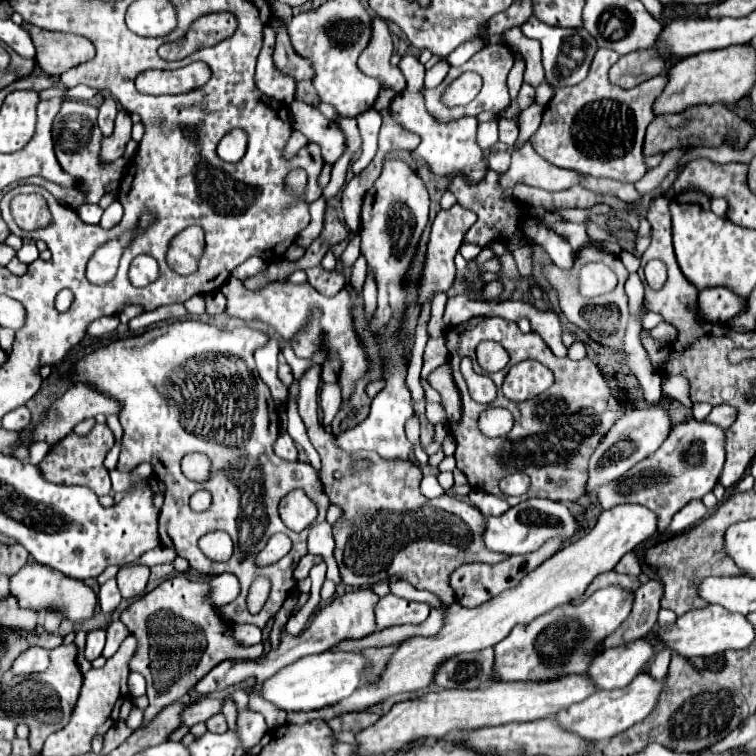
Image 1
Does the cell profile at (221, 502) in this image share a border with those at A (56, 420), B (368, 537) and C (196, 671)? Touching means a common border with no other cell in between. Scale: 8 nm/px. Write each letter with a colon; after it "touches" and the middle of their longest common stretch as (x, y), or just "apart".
A: touches (105, 395)
B: touches (324, 490)
C: touches (220, 617)

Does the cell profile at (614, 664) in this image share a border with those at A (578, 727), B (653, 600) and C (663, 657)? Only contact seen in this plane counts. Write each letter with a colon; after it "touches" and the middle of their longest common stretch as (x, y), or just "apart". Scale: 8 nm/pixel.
A: touches (623, 686)
B: touches (625, 642)
C: touches (653, 657)

